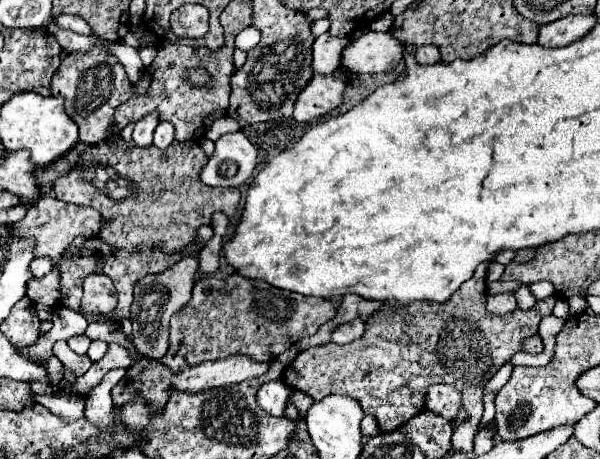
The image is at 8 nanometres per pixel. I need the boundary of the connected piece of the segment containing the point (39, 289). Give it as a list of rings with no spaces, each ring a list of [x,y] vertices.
[[[57,264],[53,266],[53,270],[49,274],[45,274],[43,278],[33,278],[27,284],[27,296],[33,302],[41,302],[47,306],[55,306],[59,300],[59,268]]]

